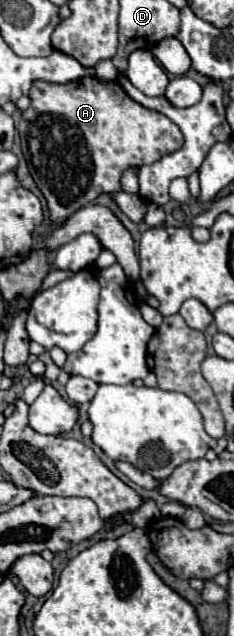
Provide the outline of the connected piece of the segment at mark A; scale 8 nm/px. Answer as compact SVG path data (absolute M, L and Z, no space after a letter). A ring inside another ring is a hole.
M96 76L68 84L36 80L28 98L30 106L18 124L22 154L48 202L54 224L62 224L98 194L118 192L120 174L128 166L152 164L184 142L172 120L134 102L116 80L102 82Z

